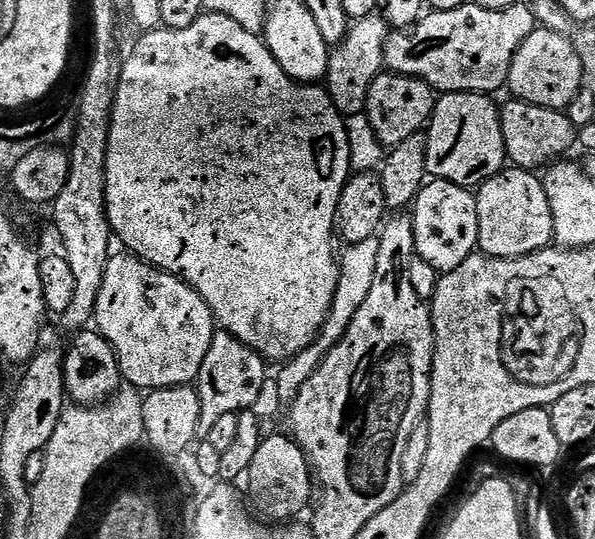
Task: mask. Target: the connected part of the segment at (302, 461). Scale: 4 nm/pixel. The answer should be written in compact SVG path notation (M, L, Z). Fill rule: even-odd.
M264 435L261 446L257 446L257 455L249 466L245 477L247 488L251 491L251 500L259 507L258 515L271 522L291 522L298 512L303 512L312 503L313 469L303 448L290 435Z

